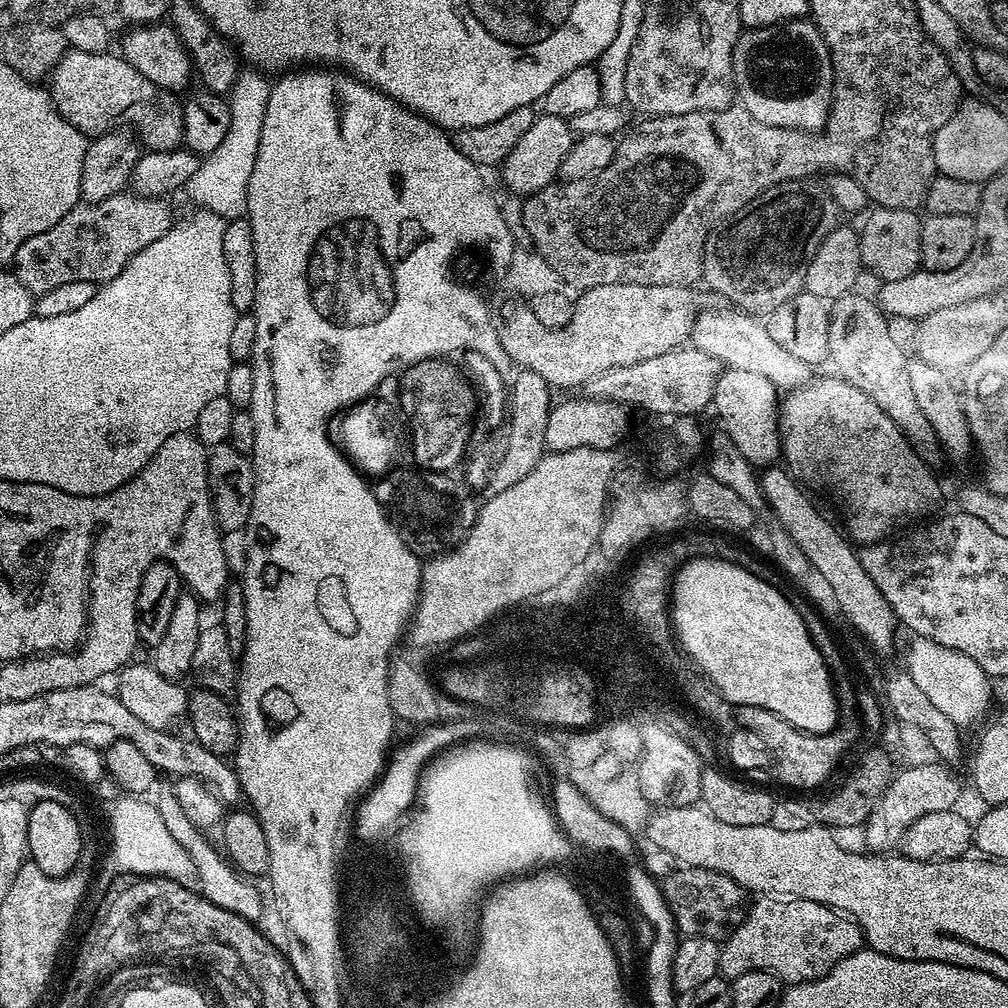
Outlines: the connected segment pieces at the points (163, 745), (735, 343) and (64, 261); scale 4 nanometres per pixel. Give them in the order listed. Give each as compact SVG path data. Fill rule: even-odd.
M136 719L136 738L131 738L130 742L137 747L145 759L156 768L159 773L179 777L194 777L201 781L206 788L226 806L234 806L238 800L241 801L243 792L239 778L235 769L223 758L216 756L212 751L206 750L195 739L186 737L180 738L175 733L154 730L153 727L146 726L144 722Z
M739 310L727 311L701 311L692 324L690 344L693 349L696 347L702 355L717 360L722 366L721 369L738 374L751 374L753 378L763 378L780 394L796 392L813 379L813 369L807 364L798 362L796 358L786 354L780 346L775 345L770 339L767 327L761 321L760 324L756 321L759 319Z
M125 190L102 202L76 203L50 229L27 238L18 246L11 262L14 275L33 297L43 298L47 291L68 282L90 282L97 286L112 280L138 254L170 230L174 223L167 199L158 196L137 196Z

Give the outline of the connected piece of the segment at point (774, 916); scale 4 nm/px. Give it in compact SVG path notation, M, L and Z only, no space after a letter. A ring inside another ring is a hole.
M760 898L720 944L719 975L735 978L747 972L769 972L785 985L816 980L836 963L860 951L865 943L855 920L818 902L795 898Z

